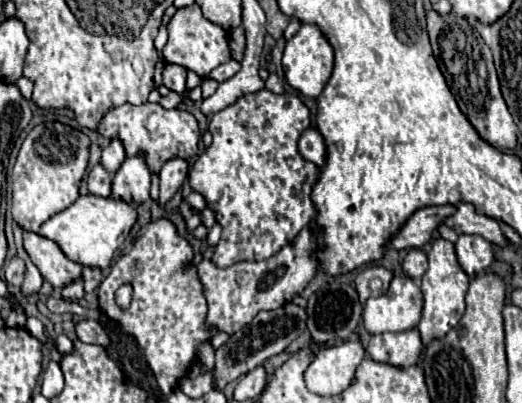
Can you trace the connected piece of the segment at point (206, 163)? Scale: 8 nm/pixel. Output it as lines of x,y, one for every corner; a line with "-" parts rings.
270,90
244,94
236,104
212,116
208,130
214,140
192,166
190,186
206,198
208,208
216,212
216,220
222,224
222,238
212,256
220,268
228,268
236,262
258,262
278,254
316,218
312,188
318,182
320,168
304,160
298,152
298,140
308,126
310,112
296,94
278,96

